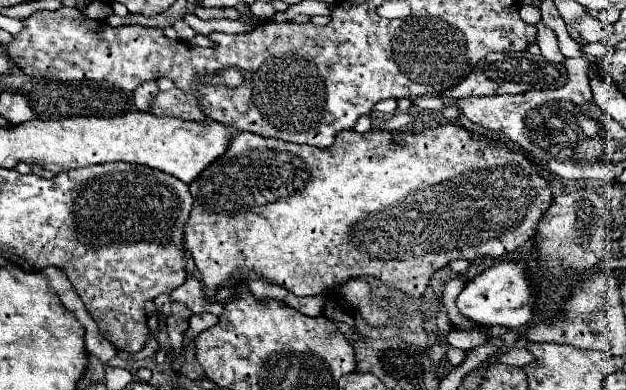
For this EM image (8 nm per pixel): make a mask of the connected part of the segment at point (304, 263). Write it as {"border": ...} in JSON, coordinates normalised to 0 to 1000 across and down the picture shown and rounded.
{"border":[[[701,318],[695,328],[682,328],[673,338],[641,338],[641,333],[621,338],[621,333],[596,328],[583,344],[573,344],[567,333],[551,333],[538,344],[535,369],[522,385],[510,385],[487,369],[484,374],[465,369],[442,354],[420,354],[401,338],[379,338],[369,359],[366,385],[347,415],[340,415],[302,482],[305,497],[312,503],[312,528],[296,579],[296,631],[305,646],[315,692],[321,697],[331,769],[340,769],[347,738],[372,703],[372,692],[385,692],[385,687],[414,697],[427,718],[436,718],[446,733],[465,744],[471,759],[506,759],[506,754],[519,754],[529,733],[535,733],[535,723],[551,728],[558,713],[599,708],[618,738],[641,744],[653,764],[673,764],[688,703],[704,682],[714,682],[730,662],[756,672],[765,662],[800,662],[826,641],[835,621],[842,621],[855,600],[864,554],[871,549],[871,538],[880,528],[883,513],[877,467],[861,446],[858,421],[839,390],[810,374],[797,354],[759,344],[727,318]]]}

